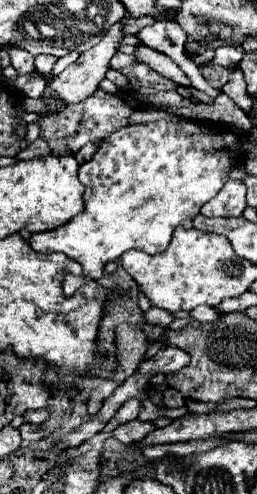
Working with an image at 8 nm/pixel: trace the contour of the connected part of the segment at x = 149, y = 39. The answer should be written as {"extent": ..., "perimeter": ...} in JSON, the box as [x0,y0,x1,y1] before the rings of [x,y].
{"extent":[138,20,220,98],"perimeter":[[[160,20],[160,22],[154,22],[152,26],[142,28],[138,32],[138,38],[146,46],[150,46],[154,50],[160,50],[166,56],[170,56],[184,70],[184,74],[190,78],[190,82],[192,82],[194,88],[198,88],[198,90],[202,90],[202,92],[206,92],[208,96],[214,96],[214,98],[220,94],[220,90],[212,88],[204,80],[200,68],[184,56],[186,34],[182,32],[182,28],[178,28],[178,22],[176,20]]]}

